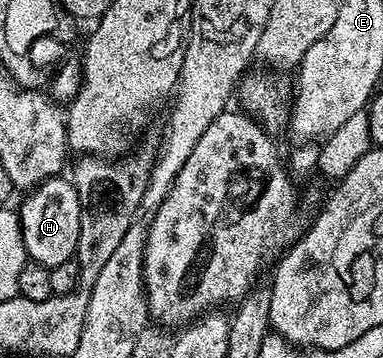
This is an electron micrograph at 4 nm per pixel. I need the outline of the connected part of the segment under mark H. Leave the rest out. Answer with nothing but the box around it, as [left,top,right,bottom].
[18,178,80,269]

